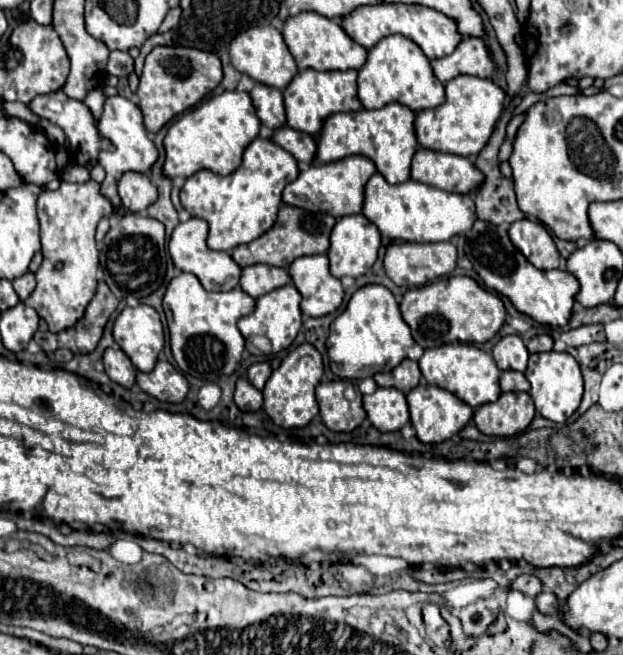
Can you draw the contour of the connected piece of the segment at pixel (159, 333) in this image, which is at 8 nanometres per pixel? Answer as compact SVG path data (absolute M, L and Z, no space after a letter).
M149 305L125 307L115 321L113 337L143 373L149 373L155 367L157 357L165 347L161 317Z

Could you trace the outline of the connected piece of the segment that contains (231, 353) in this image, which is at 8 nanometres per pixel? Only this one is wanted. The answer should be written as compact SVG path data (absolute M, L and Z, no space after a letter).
M181 273L171 279L163 309L171 333L171 351L183 373L201 381L217 383L221 377L229 377L241 367L245 339L237 329L237 321L255 311L255 299L241 287L227 293L209 293L193 273Z

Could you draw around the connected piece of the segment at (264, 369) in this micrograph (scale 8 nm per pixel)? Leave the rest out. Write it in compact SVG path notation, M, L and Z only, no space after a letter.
M263 361L263 363L255 363L255 365L249 367L249 371L247 371L247 379L249 379L249 383L251 383L253 387L263 389L263 385L267 383L267 379L269 379L271 373L273 373L271 363Z

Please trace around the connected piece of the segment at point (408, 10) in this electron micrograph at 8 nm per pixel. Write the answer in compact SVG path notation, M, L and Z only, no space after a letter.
M381 3L381 5L371 5L371 7L369 5L357 7L351 15L347 15L343 19L343 29L353 41L363 45L365 49L375 47L387 35L395 35L395 33L405 35L411 41L415 41L429 59L439 59L439 57L451 55L463 39L463 35L457 29L455 19L451 19L451 17L443 15L441 11L435 11L431 7L401 5L401 3L391 3L391 5Z

